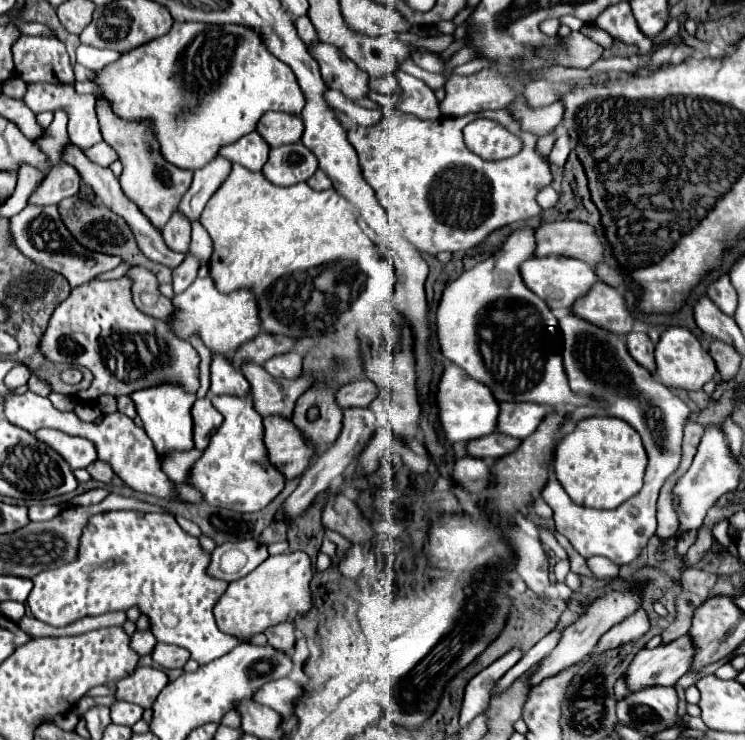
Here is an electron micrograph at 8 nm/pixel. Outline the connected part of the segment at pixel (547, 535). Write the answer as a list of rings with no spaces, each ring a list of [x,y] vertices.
[[[540,527],[538,529],[538,537],[540,537],[540,541],[544,543],[544,547],[548,549],[548,551],[552,551],[558,559],[566,559],[568,555],[566,555],[566,551],[560,547],[560,543],[556,541],[556,537],[546,529],[546,527]]]

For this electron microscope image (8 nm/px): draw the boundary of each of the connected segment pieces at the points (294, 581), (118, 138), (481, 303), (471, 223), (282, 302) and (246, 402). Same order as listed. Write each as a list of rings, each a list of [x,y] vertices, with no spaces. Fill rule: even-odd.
[[[304,551],[268,557],[246,577],[228,585],[226,593],[214,607],[218,629],[226,635],[238,637],[240,643],[244,643],[250,641],[250,637],[264,633],[272,625],[292,621],[296,615],[306,615],[310,611],[310,579],[312,565]]]
[[[102,99],[96,101],[96,115],[100,121],[104,141],[116,149],[116,153],[120,155],[120,161],[124,163],[124,171],[118,177],[122,191],[128,195],[128,199],[132,199],[140,207],[140,211],[150,219],[154,227],[164,229],[164,223],[170,219],[172,211],[178,207],[182,195],[188,191],[192,183],[192,171],[172,167],[168,165],[166,159],[162,159],[152,121],[120,119],[112,111],[112,107]]]
[[[522,227],[516,229],[504,245],[486,261],[474,265],[470,271],[464,271],[456,281],[452,281],[440,299],[436,313],[436,335],[440,349],[446,359],[460,365],[470,377],[492,387],[496,399],[500,401],[534,401],[540,405],[550,405],[558,409],[560,405],[594,405],[590,397],[574,395],[568,387],[568,379],[562,367],[562,335],[556,317],[548,309],[546,301],[532,293],[520,275],[520,265],[534,257],[536,237],[534,229]]]
[[[390,109],[384,111],[378,125],[350,131],[348,141],[358,153],[366,183],[376,191],[382,205],[402,205],[400,227],[404,239],[428,255],[468,251],[480,245],[492,231],[538,215],[542,209],[536,203],[536,195],[554,179],[548,155],[540,155],[536,149],[538,137],[520,131],[520,123],[512,119],[508,109],[440,117],[436,121],[420,121],[414,115]],[[478,117],[494,119],[516,133],[524,141],[522,151],[500,161],[486,161],[474,155],[464,145],[462,129]],[[388,193],[392,193],[396,201],[388,199]]]
[[[232,165],[230,177],[206,203],[200,223],[208,231],[214,253],[210,259],[210,275],[214,277],[222,293],[248,287],[254,291],[260,303],[262,327],[268,333],[310,337],[322,335],[326,329],[336,331],[354,321],[360,311],[372,309],[374,301],[388,301],[394,293],[396,273],[388,253],[380,255],[376,243],[360,229],[356,211],[362,203],[350,203],[334,191],[334,183],[328,191],[314,191],[306,183],[278,187],[264,179],[262,173],[252,173],[242,165]]]
[[[218,395],[210,397],[212,405],[222,413],[224,423],[212,435],[210,445],[192,469],[190,483],[200,489],[210,505],[224,507],[236,513],[262,511],[282,489],[286,477],[270,463],[264,447],[262,417],[254,409],[252,395]]]

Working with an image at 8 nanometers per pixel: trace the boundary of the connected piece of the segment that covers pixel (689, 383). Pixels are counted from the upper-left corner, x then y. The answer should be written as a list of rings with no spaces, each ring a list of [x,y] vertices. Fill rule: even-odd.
[[[668,327],[656,343],[656,379],[666,387],[678,387],[686,391],[698,391],[714,379],[714,359],[702,349],[696,335],[684,327]]]

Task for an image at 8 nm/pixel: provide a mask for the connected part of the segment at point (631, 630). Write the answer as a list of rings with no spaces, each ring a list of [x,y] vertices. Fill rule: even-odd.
[[[640,607],[636,613],[632,613],[630,617],[626,617],[624,621],[620,621],[618,625],[614,625],[610,631],[606,631],[600,641],[598,641],[598,647],[602,651],[608,651],[608,649],[618,649],[622,647],[624,643],[630,643],[630,641],[636,641],[638,637],[642,637],[646,631],[648,631],[648,615],[646,611]]]

